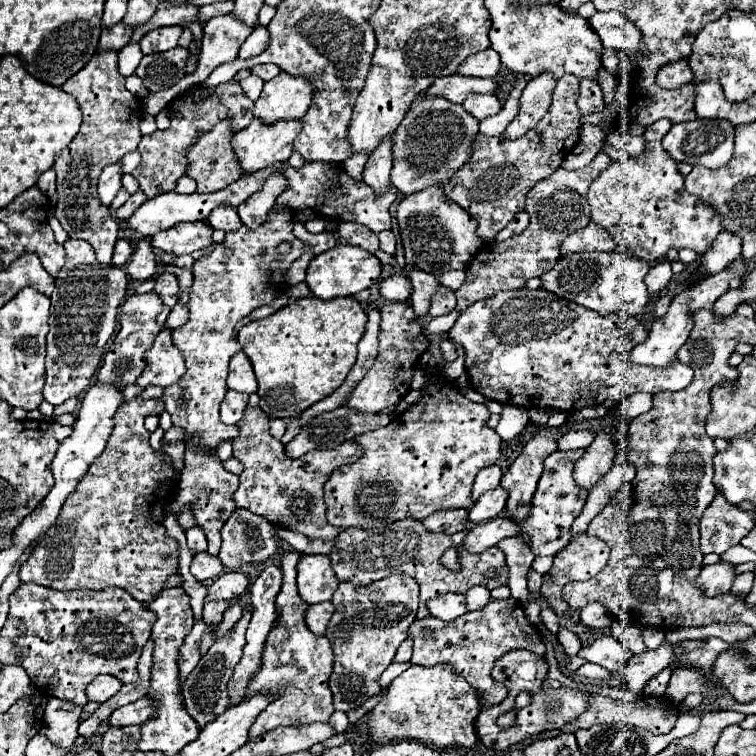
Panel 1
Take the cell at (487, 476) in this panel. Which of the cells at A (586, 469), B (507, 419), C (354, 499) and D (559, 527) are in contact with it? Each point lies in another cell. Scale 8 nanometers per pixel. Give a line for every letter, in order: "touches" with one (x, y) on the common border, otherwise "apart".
A: apart
B: apart
C: touches (475, 478)
D: apart

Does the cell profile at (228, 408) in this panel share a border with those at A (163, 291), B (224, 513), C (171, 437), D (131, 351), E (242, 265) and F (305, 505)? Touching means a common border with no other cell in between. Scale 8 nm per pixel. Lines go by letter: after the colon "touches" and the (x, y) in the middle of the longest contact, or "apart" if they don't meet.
A: apart
B: apart
C: apart
D: apart
E: touches (220, 413)
F: touches (243, 415)

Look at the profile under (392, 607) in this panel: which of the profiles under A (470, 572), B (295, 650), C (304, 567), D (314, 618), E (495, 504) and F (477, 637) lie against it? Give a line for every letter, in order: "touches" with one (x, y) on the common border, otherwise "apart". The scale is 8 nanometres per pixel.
A: touches (385, 578)
B: touches (331, 672)
C: touches (335, 590)
D: touches (331, 617)
E: apart
F: touches (409, 626)

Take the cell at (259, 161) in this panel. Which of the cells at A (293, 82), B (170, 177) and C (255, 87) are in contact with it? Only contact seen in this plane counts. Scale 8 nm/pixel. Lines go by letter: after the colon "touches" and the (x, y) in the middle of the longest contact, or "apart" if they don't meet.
A: touches (276, 119)
B: touches (245, 126)
C: apart

